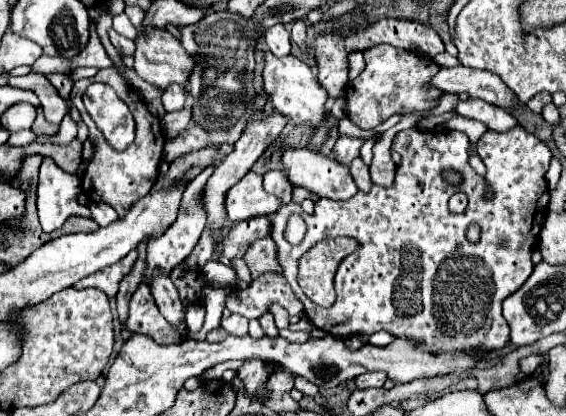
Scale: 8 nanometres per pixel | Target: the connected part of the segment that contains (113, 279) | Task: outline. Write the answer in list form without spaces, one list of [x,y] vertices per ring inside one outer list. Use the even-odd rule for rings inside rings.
[[[129,251],[129,253],[125,255],[125,259],[121,259],[119,263],[115,263],[115,265],[111,265],[111,267],[105,267],[103,271],[97,271],[97,273],[93,273],[93,275],[81,279],[79,283],[75,283],[75,287],[77,287],[77,289],[97,287],[97,289],[101,289],[103,293],[107,293],[109,297],[113,297],[113,295],[117,293],[117,289],[119,289],[119,281],[129,273],[129,269],[131,269],[131,265],[135,263],[135,259],[137,259],[137,253],[135,253],[135,251]]]

